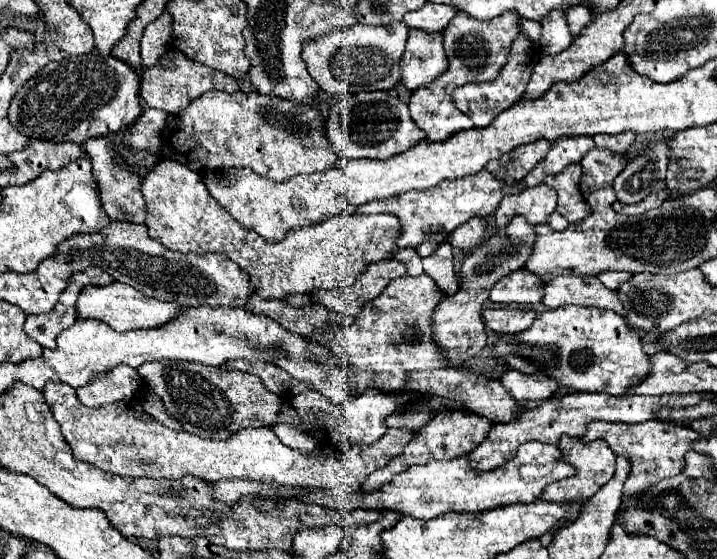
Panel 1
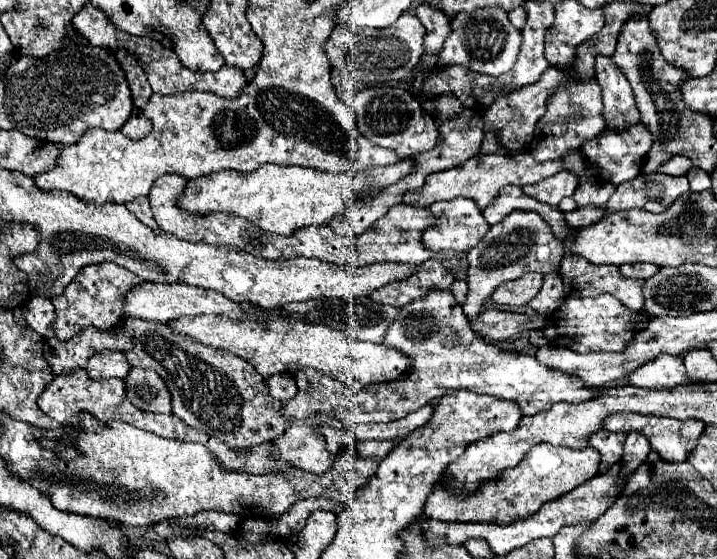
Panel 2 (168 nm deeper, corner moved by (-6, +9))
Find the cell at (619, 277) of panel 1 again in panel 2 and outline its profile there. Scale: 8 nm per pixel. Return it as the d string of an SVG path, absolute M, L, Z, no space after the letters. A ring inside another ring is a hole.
M633 263L633 265L623 265L619 267L621 275L629 277L629 279L647 279L651 275L655 275L655 271L659 271L657 265L649 265L649 263Z

